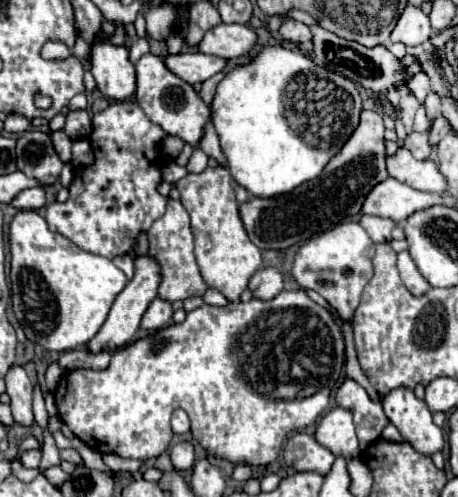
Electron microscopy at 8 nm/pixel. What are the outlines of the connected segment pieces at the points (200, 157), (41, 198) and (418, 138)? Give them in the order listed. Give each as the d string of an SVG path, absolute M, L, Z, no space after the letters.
M195 150L193 152L193 156L189 158L189 164L187 164L187 170L189 172L195 172L195 174L199 174L199 172L203 172L205 168L207 168L207 162L209 162L209 156L203 152L203 150Z
M41 186L19 192L11 202L11 206L19 208L19 210L39 210L43 204L45 204L45 192Z
M429 130L425 132L409 132L403 140L403 146L413 154L415 160L427 160L433 144L429 142Z

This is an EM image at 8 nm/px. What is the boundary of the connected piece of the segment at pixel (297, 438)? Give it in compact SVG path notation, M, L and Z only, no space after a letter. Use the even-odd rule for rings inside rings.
M297 432L295 436L291 436L287 440L283 458L285 458L287 466L293 466L299 472L313 470L313 472L321 472L321 474L327 474L335 460L333 452L327 450L325 446L321 446L315 440L315 436L307 434L307 432Z

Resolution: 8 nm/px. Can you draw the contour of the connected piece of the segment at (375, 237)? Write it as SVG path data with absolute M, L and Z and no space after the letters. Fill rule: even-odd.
M361 214L361 226L367 230L373 242L389 242L391 230L397 226L397 222L389 218L371 218L367 214Z

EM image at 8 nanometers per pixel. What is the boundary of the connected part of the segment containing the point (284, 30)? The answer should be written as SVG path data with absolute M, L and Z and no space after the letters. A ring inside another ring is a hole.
M287 20L287 22L283 22L283 26L281 26L279 32L281 32L281 36L283 36L285 40L291 40L291 42L295 42L295 44L303 44L303 42L313 40L313 34L311 34L309 26L305 26L303 22L297 22L297 20Z

